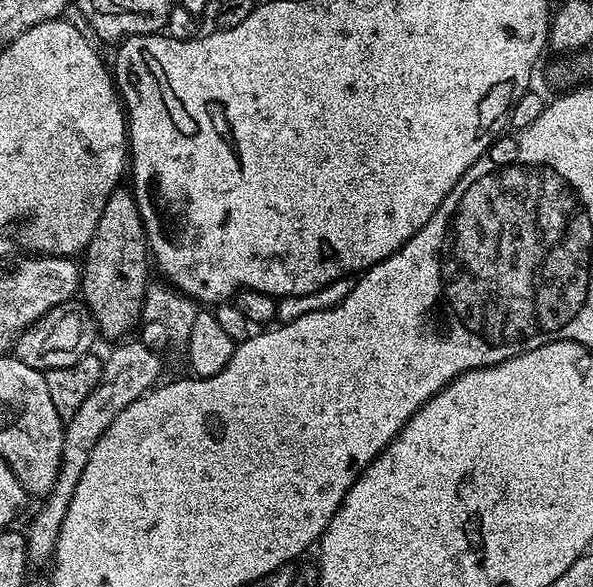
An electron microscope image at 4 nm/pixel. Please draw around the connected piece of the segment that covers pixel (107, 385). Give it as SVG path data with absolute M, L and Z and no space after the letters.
M118 342L114 346L117 348L109 356L104 356L99 385L95 385L95 389L91 391L87 401L83 401L83 405L79 405L75 417L71 417L65 423L59 477L55 479L51 493L47 493L40 500L41 508L38 509L37 516L30 521L29 528L24 528L23 531L30 568L35 569L35 567L41 566L44 559L52 560L59 529L63 525L63 517L67 517L71 497L75 497L79 477L83 477L83 469L87 469L87 461L91 461L91 453L95 449L99 437L103 437L103 433L107 433L111 421L115 421L115 417L119 417L119 413L123 413L123 409L127 409L127 405L142 398L145 392L162 378L162 376L160 377L160 357L151 348L144 347L141 343L129 342Z

